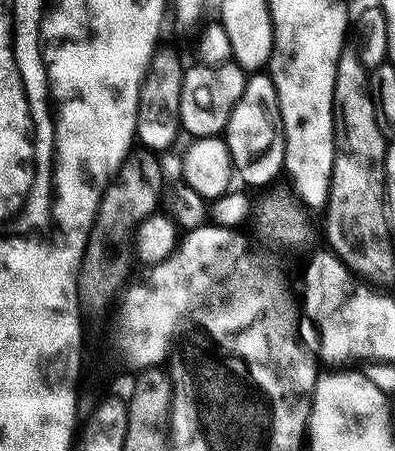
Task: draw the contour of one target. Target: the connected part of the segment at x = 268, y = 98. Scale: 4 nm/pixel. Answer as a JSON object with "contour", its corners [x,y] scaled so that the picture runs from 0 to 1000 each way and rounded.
{"contour":[[[651,157],[623,169],[615,211],[605,211],[605,228],[585,246],[585,264],[575,273],[565,310],[590,355],[590,373],[603,395],[613,392],[630,410],[681,410],[701,390],[714,390],[722,373],[722,302],[716,299],[716,264],[706,255],[706,211],[696,202],[696,184],[678,160]]]}

